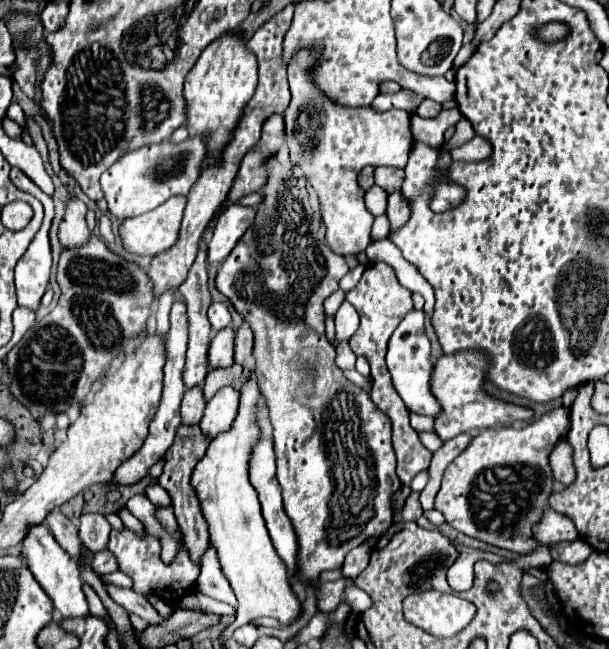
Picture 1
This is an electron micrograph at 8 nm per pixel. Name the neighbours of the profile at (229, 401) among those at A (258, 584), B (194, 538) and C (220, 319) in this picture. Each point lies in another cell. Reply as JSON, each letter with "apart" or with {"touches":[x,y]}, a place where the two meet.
{"A":{"touches":[233,419]},"B":{"touches":[202,432]},"C":"apart"}

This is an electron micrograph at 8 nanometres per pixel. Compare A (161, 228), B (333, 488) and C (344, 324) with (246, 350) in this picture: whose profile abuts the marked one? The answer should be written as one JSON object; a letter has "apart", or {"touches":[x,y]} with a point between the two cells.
{"A":"apart","B":{"touches":[253,344]},"C":"apart"}

